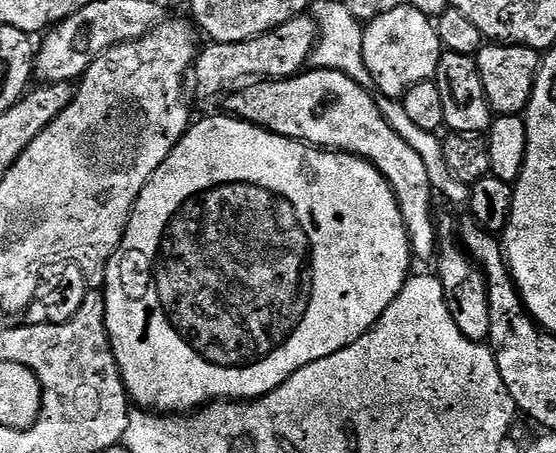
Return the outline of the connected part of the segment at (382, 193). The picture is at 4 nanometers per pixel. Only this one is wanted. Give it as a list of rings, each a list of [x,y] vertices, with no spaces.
[[[221,115],[210,116],[207,120],[200,121],[199,124],[198,121],[191,123],[183,134],[181,142],[172,150],[172,154],[168,154],[166,161],[154,171],[150,183],[146,184],[140,198],[134,203],[134,213],[130,215],[130,221],[126,223],[126,233],[122,235],[122,246],[116,256],[118,264],[109,263],[104,270],[106,271],[106,288],[104,287],[106,328],[110,331],[110,343],[114,346],[114,357],[118,359],[118,368],[122,372],[122,380],[126,383],[126,391],[135,405],[146,410],[157,410],[162,414],[186,414],[199,406],[209,405],[215,398],[225,398],[230,402],[249,402],[266,396],[269,392],[274,392],[288,377],[296,374],[296,370],[300,370],[312,362],[320,362],[320,358],[328,358],[328,354],[336,354],[340,350],[352,346],[352,342],[356,342],[369,328],[373,328],[374,323],[384,314],[384,310],[388,310],[390,303],[398,297],[412,272],[410,269],[410,260],[412,261],[410,233],[406,230],[406,221],[402,219],[402,209],[398,206],[398,198],[394,195],[390,181],[369,160],[348,152],[327,150],[307,142],[294,140],[290,136],[279,136],[278,133],[271,132],[268,128],[259,128],[257,124],[252,124],[248,120],[240,120],[236,116]]]

